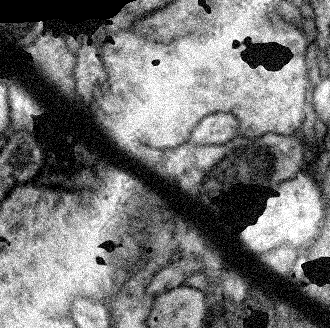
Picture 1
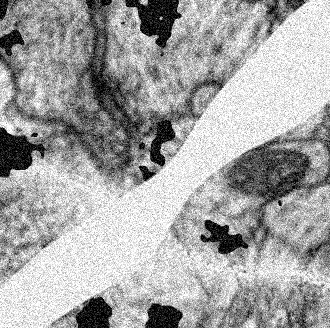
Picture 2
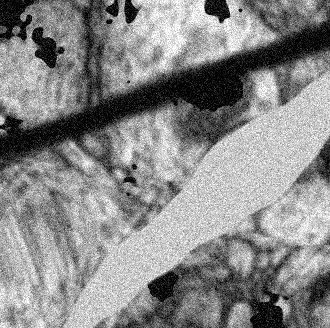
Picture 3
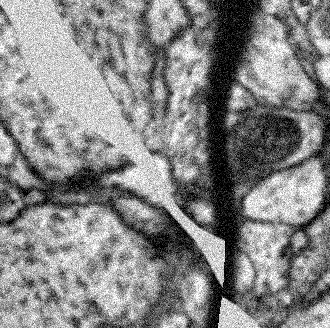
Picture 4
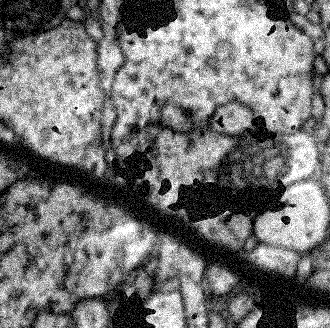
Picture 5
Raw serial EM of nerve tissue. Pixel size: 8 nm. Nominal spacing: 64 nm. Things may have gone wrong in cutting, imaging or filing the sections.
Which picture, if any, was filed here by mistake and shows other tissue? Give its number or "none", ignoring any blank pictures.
none

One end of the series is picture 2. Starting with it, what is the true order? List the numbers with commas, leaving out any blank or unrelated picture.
2, 3, 5, 4, 1

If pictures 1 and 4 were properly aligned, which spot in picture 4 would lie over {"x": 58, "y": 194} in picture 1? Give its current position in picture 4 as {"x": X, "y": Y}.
{"x": 74, "y": 212}

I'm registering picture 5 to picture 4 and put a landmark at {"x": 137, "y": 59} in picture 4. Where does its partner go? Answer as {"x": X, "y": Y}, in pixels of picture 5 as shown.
{"x": 89, "y": 92}

